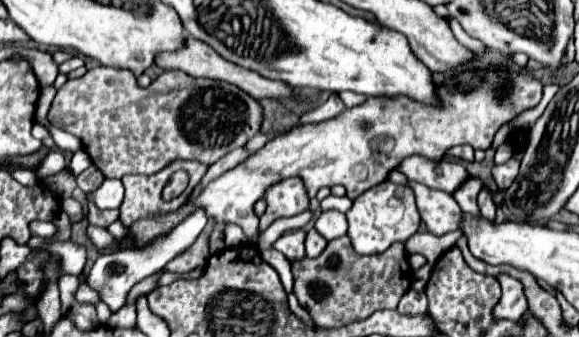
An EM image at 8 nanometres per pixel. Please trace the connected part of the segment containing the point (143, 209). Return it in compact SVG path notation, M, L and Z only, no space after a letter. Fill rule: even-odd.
M175 159L171 161L165 169L161 169L159 173L153 173L153 175L125 175L121 181L125 185L125 199L121 203L121 221L125 227L129 227L129 223L133 223L133 219L141 219L141 215L157 215L157 213L165 213L165 211L173 211L177 207L181 207L193 193L193 189L201 183L203 175L207 173L209 165L205 163L199 163L199 161L183 161L183 159ZM177 169L185 169L189 175L191 175L191 181L189 181L189 187L177 197L177 199L171 199L171 201L165 201L161 197L161 191L167 183L167 179L177 171Z

